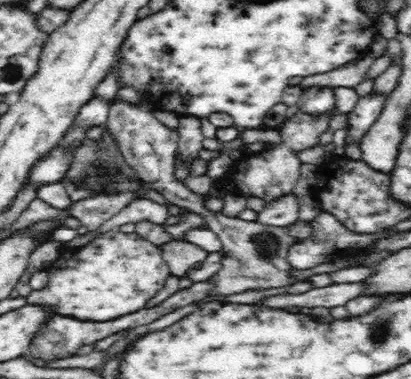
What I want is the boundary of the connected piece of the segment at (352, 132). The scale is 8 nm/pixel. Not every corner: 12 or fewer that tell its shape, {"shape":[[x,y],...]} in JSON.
{"shape":[[388,95],[360,97],[349,112],[347,144],[361,140],[384,109]]}

